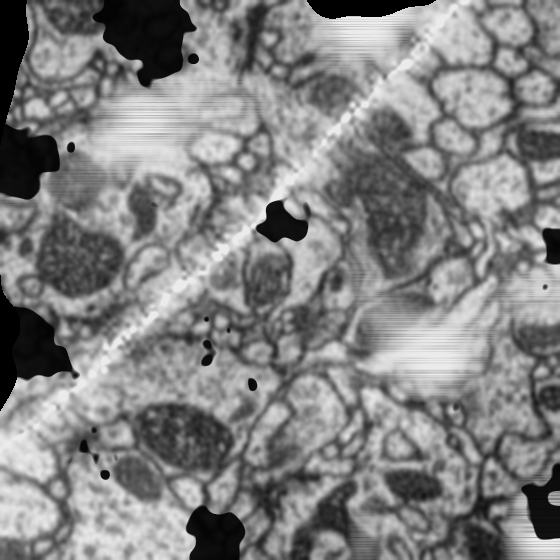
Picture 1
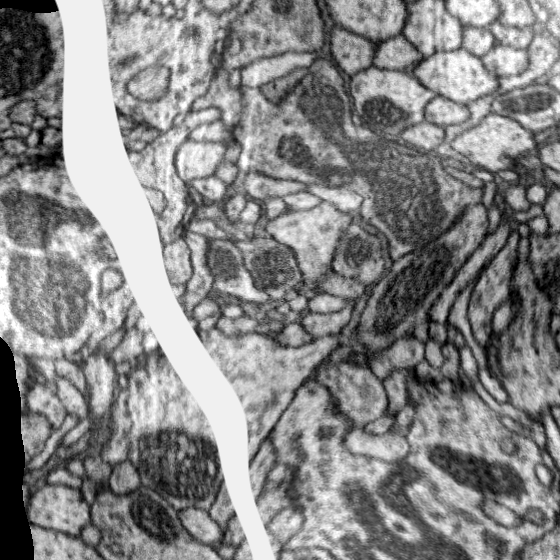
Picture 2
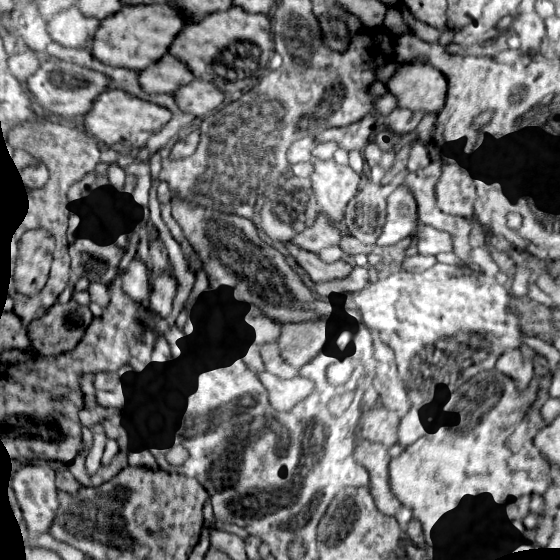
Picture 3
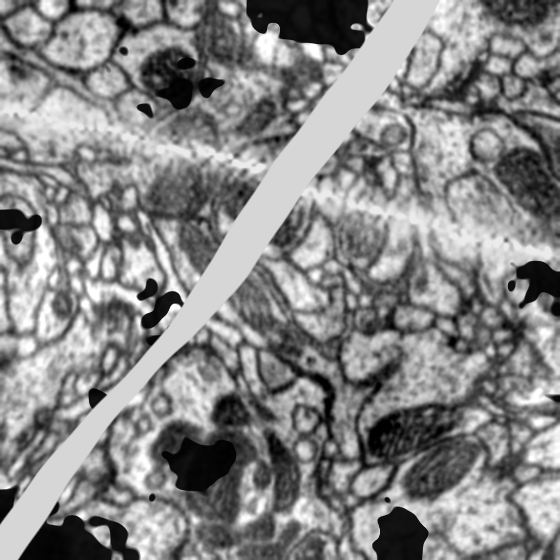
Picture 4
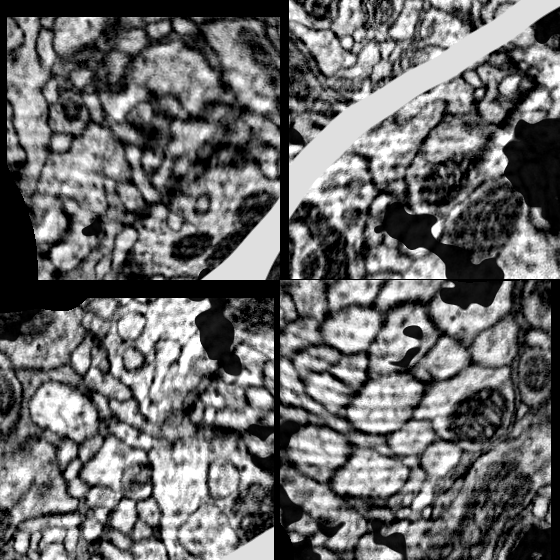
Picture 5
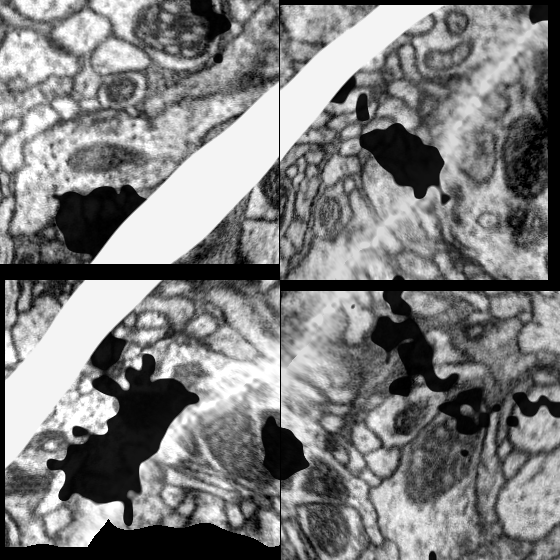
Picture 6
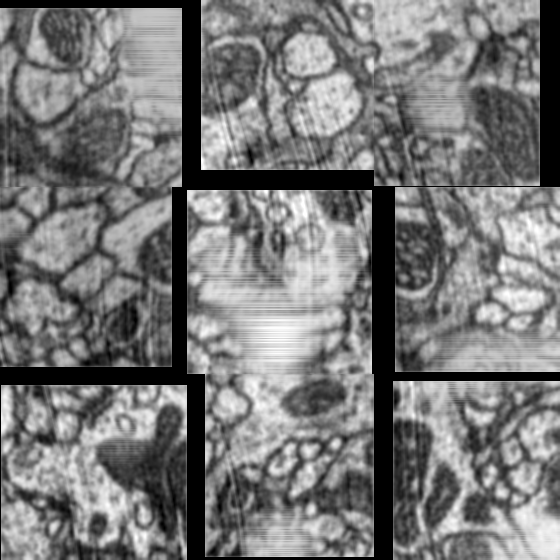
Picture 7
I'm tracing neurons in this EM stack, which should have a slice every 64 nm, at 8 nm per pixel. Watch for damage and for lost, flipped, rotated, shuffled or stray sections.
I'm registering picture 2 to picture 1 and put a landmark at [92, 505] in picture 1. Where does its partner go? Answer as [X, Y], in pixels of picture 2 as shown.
[114, 548]

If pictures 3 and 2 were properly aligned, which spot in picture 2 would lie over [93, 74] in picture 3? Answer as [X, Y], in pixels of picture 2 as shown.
[511, 102]

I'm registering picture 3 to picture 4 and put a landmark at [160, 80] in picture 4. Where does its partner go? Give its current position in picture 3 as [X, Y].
[223, 70]

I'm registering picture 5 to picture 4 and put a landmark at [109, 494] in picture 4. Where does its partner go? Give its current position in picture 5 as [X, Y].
[145, 275]

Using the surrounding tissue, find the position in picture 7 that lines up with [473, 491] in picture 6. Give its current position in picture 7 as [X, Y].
[265, 103]

